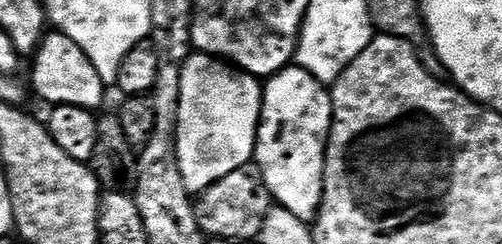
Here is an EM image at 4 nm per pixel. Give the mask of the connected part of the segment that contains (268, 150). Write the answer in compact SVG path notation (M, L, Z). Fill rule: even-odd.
M290 66L264 81L255 167L270 197L280 207L291 210L295 218L306 222L317 219L323 198L325 144L329 141L332 121L330 89L320 84L307 70Z

